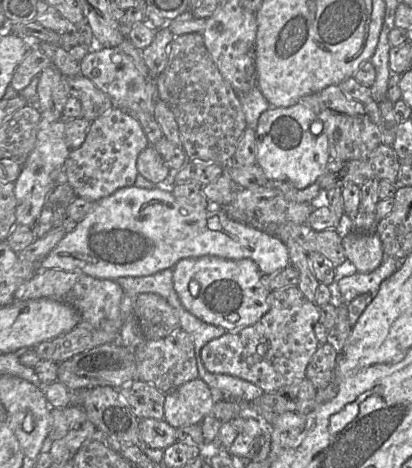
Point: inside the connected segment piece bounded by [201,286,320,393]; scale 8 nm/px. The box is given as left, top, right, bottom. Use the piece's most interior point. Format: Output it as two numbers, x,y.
274,352

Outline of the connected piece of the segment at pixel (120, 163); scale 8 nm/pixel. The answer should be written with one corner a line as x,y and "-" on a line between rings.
113,106
91,122
84,143
70,151
63,167
63,179
78,197
96,202
112,195
118,189
135,184
138,175
137,158
148,145
150,144
140,123

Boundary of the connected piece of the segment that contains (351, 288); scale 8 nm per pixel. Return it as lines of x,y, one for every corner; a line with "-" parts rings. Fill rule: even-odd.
393,256
385,257
379,267
377,267
374,271
369,273
360,273
356,272
351,276
346,276
338,280
336,283
333,282
333,288
335,290
336,295
341,298
341,300
345,303
349,303
354,298
362,294
370,294
374,298
380,288
381,282
388,277
390,277
394,272
396,272
395,262
396,259

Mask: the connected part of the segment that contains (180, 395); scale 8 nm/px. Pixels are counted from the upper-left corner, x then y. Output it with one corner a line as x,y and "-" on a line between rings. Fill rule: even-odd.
200,378
168,392
164,403
164,420
174,428
200,424
210,413
216,395

